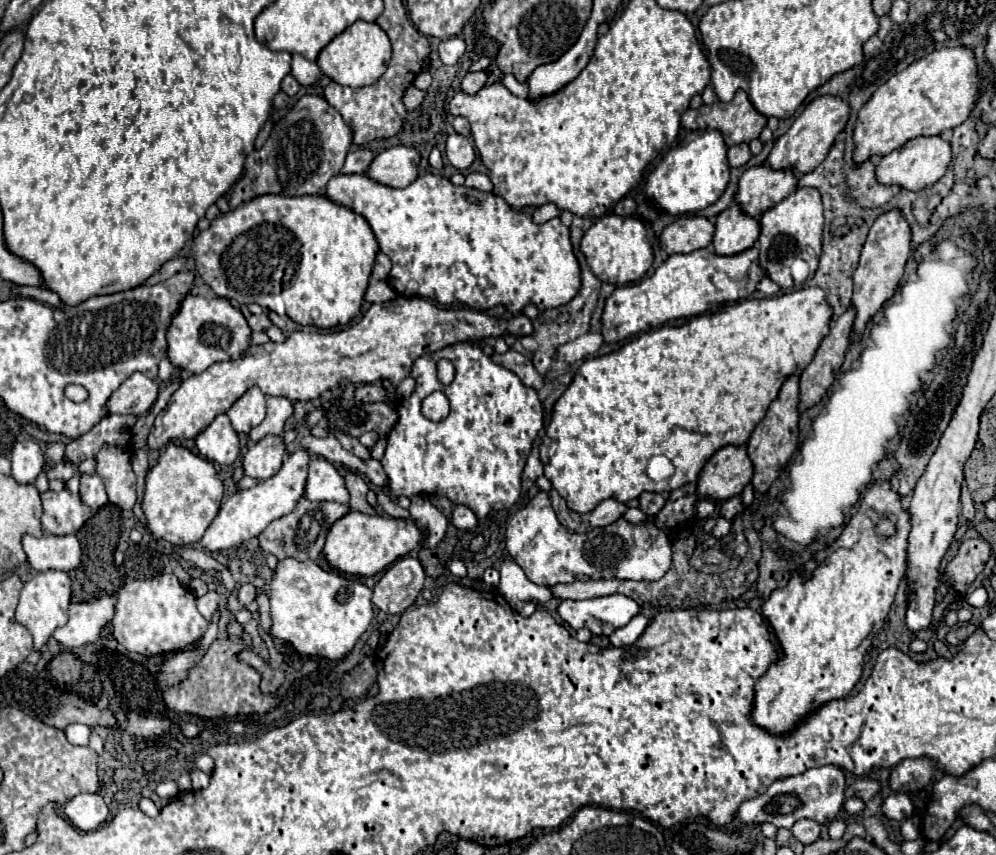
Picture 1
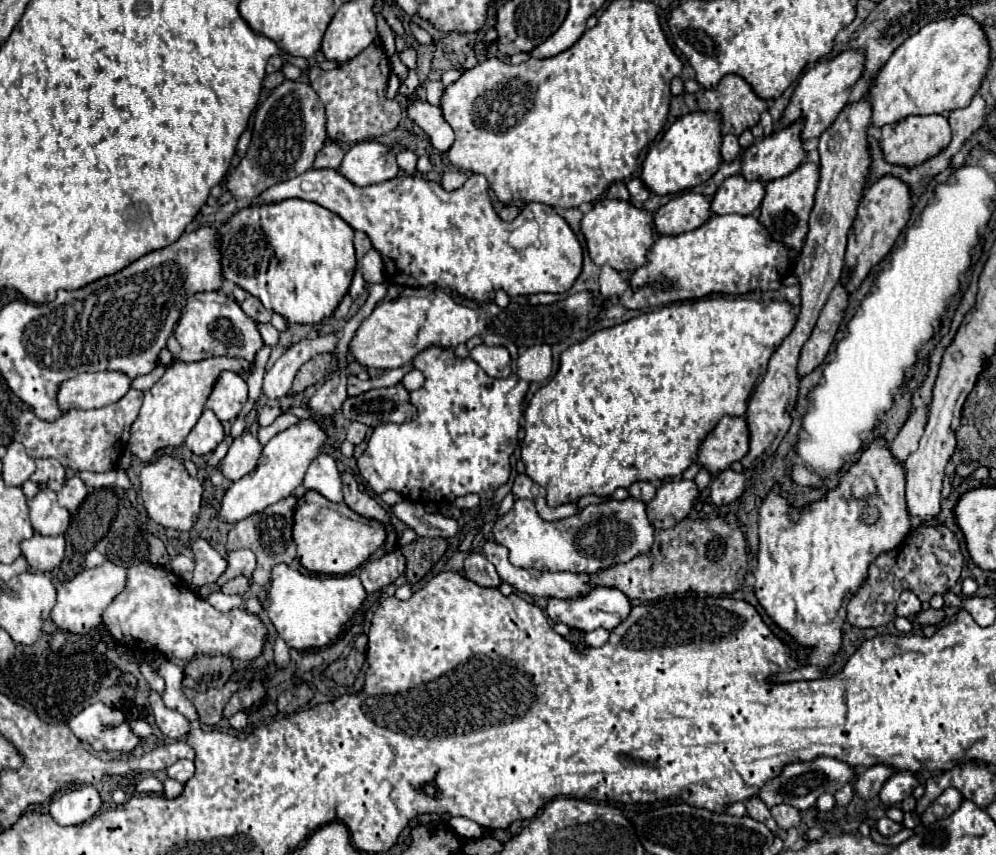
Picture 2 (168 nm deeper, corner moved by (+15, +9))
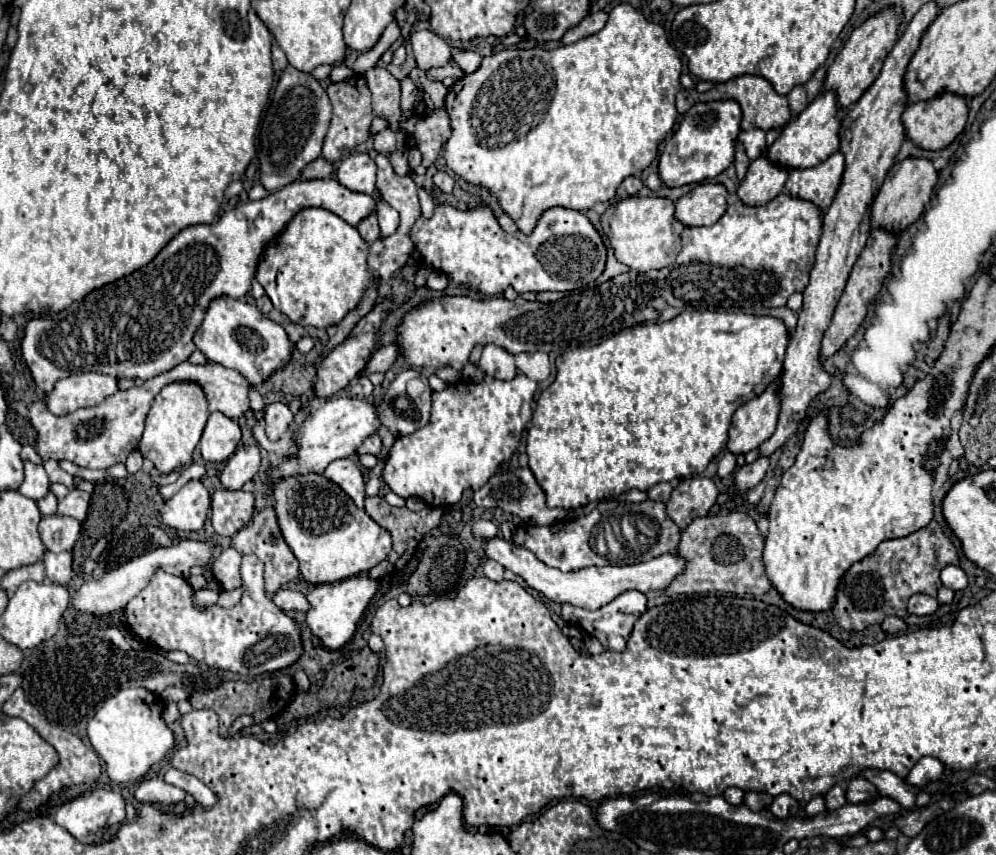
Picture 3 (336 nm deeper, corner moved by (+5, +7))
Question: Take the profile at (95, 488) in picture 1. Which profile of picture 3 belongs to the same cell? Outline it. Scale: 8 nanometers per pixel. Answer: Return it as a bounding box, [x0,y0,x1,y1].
[57,489,89,521]

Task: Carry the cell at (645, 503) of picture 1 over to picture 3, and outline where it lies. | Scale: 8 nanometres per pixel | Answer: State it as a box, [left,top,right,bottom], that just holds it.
[647,483,673,503]

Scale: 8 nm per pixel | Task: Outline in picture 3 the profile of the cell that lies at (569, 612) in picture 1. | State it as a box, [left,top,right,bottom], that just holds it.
[561,591,647,651]

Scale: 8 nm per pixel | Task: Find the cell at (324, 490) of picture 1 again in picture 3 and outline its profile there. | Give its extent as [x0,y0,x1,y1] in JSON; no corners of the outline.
[325,459,365,509]

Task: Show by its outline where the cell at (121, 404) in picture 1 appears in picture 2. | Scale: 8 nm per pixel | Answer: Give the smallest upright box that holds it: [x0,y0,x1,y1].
[57,371,133,411]

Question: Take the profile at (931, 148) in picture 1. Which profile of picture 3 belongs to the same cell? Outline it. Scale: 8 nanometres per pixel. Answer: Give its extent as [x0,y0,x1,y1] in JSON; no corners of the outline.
[903,91,969,149]

